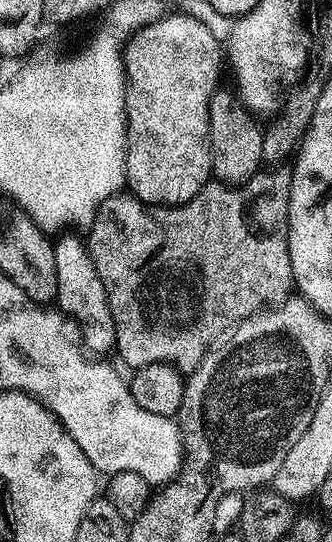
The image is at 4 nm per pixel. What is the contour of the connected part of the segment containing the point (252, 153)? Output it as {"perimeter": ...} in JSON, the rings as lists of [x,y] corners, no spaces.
{"perimeter":[[[216,91],[211,97],[209,123],[211,124],[211,172],[224,185],[236,187],[254,177],[264,164],[262,141],[264,130],[259,127],[242,102],[230,92]]]}

